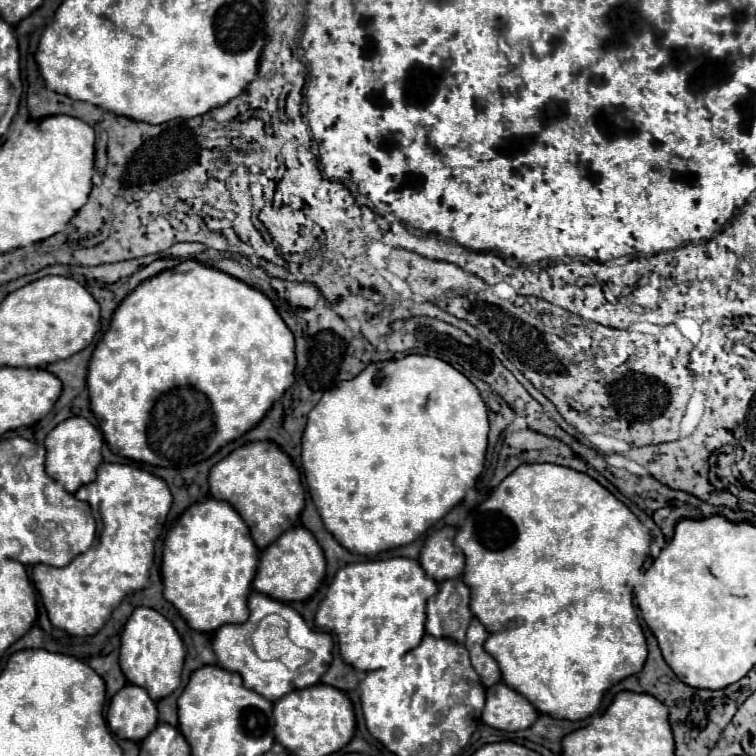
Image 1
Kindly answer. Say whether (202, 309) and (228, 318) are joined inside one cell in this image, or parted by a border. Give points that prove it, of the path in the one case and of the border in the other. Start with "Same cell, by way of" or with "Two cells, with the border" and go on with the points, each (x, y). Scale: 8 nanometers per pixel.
Same cell, by way of (203, 308)

